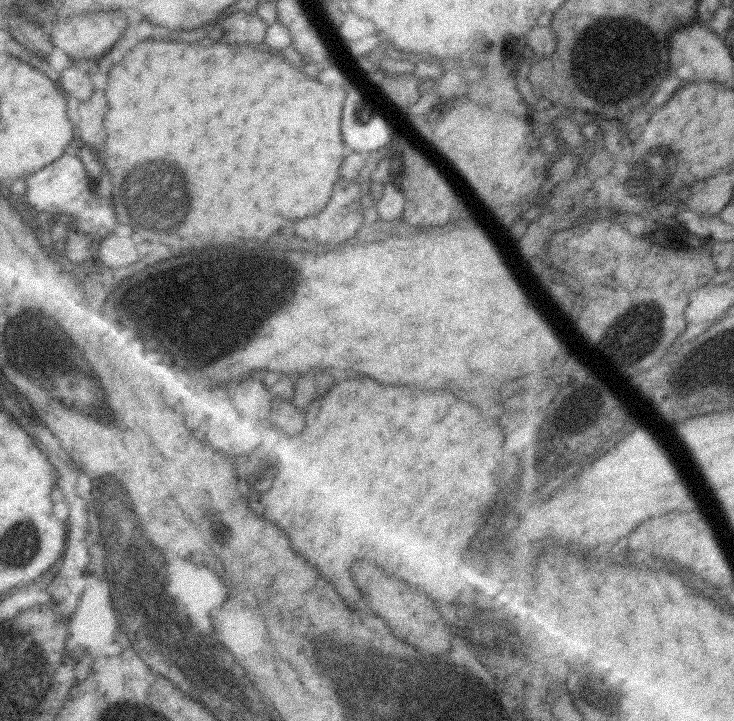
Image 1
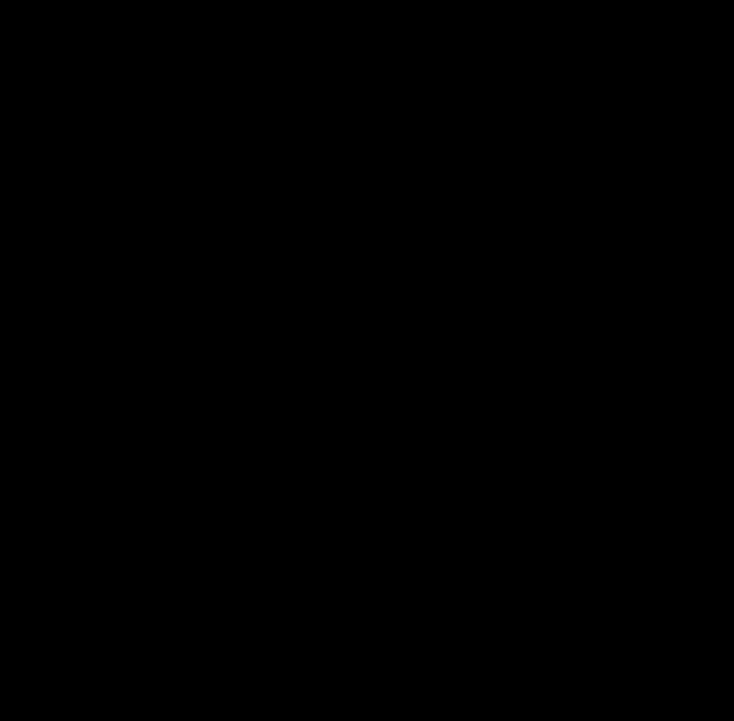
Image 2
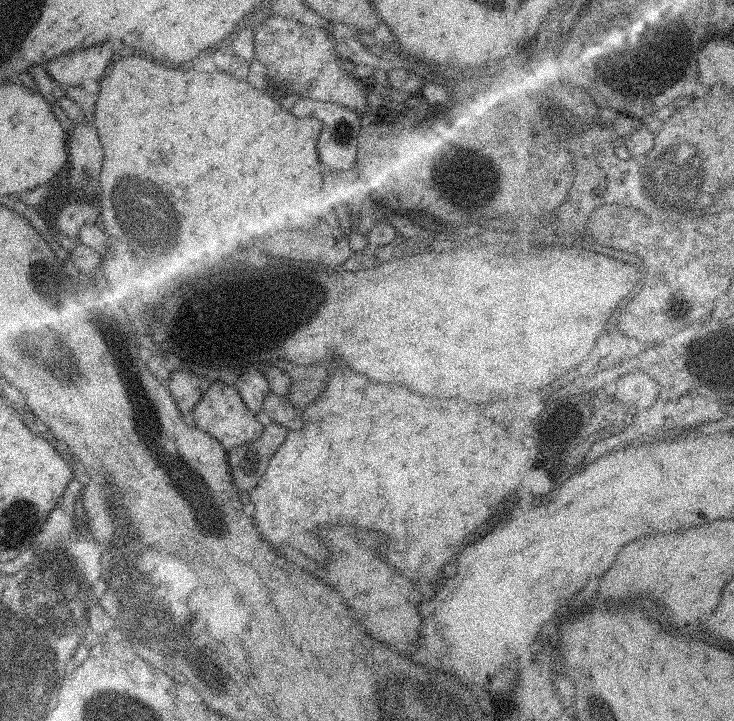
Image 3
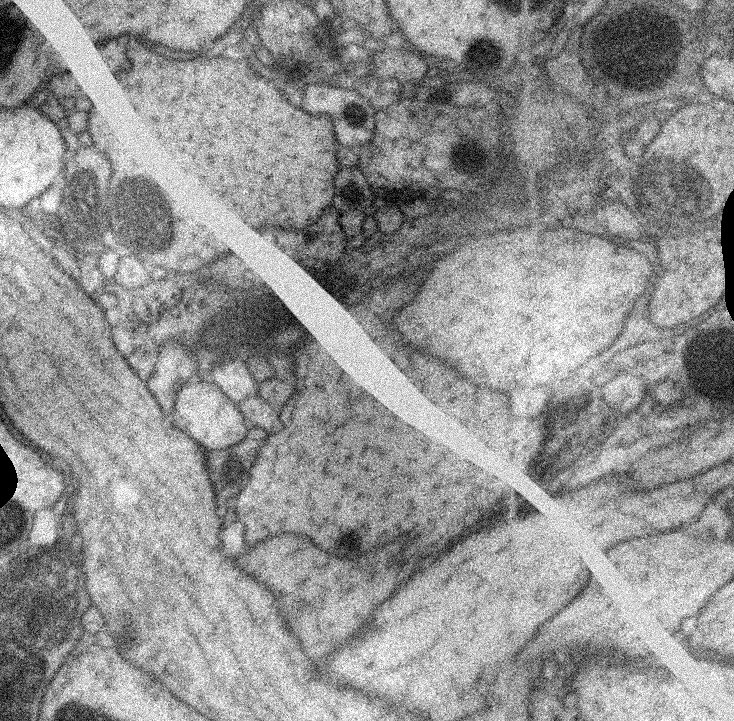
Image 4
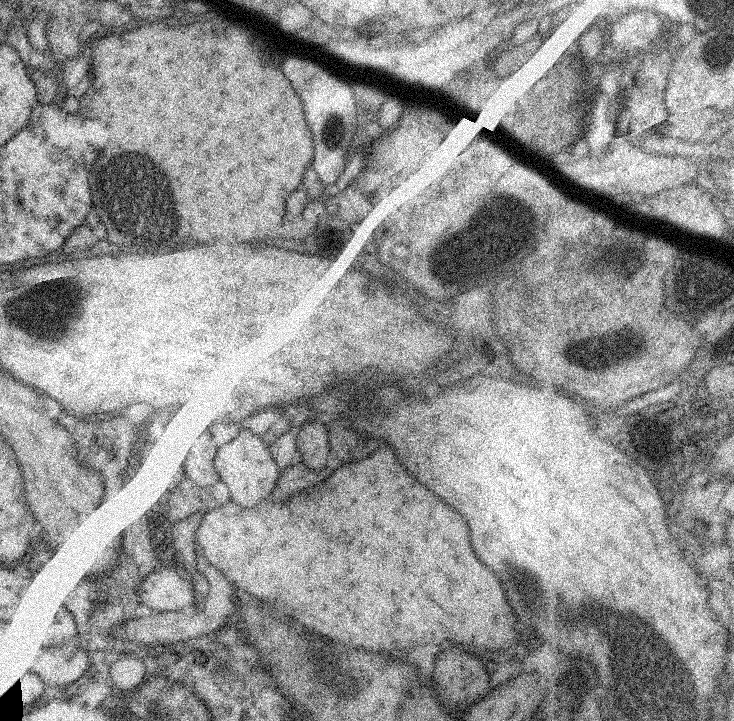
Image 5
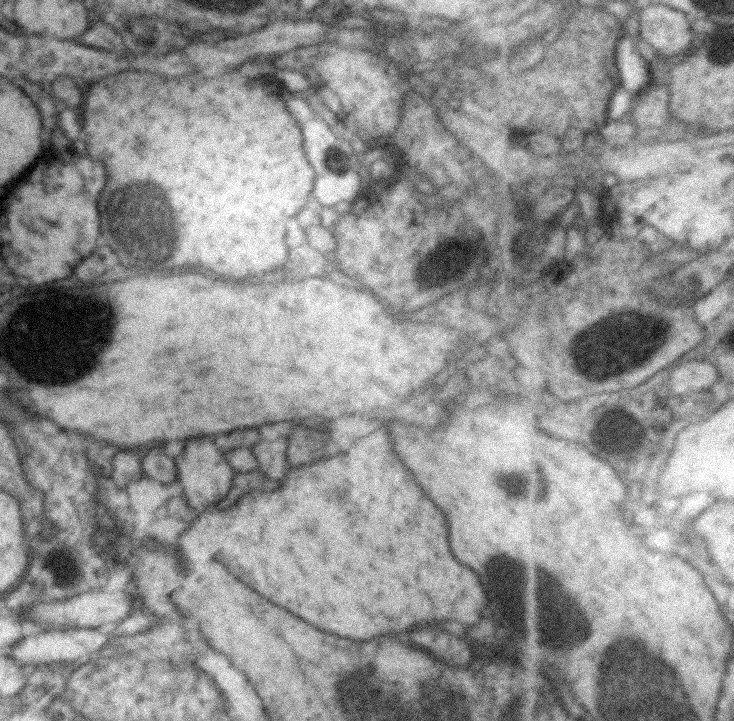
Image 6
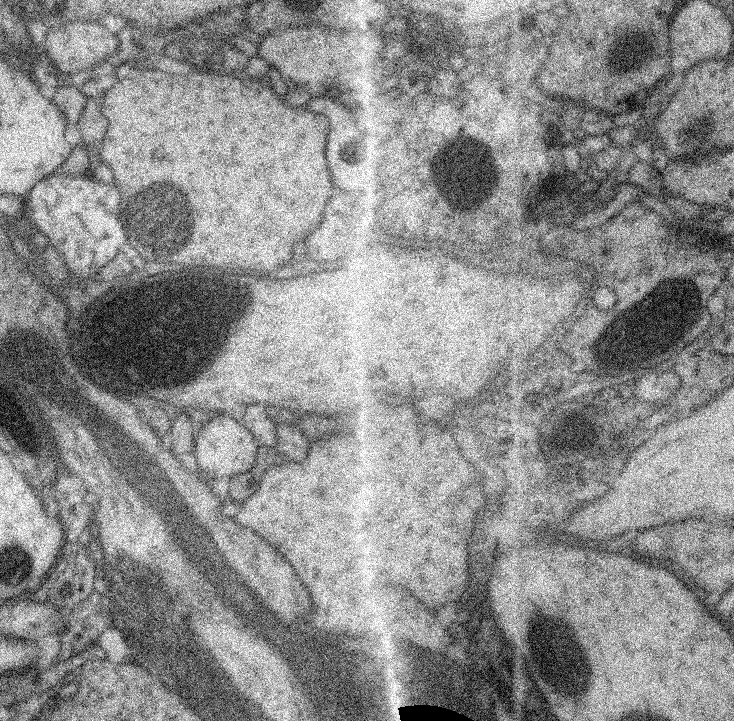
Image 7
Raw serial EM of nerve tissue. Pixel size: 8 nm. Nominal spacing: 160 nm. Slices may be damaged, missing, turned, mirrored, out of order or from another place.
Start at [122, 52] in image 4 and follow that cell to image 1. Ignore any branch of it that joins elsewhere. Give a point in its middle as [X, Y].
[86, 37]

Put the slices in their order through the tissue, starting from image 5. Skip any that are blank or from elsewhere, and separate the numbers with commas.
5, 6, 7, 1, 3, 4

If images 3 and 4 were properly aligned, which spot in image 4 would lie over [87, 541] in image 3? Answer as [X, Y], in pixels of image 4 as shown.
[71, 553]

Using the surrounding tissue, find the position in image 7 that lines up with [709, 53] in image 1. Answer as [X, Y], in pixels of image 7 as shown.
[724, 42]

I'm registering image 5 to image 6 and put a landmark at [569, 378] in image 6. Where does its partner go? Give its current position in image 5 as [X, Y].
[588, 380]

